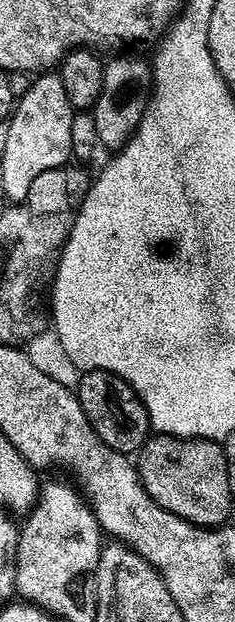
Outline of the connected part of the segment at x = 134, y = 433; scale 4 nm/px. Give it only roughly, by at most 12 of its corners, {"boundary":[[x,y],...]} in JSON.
{"boundary":[[86,370],[75,393],[115,452],[151,437],[147,408],[119,376]]}

